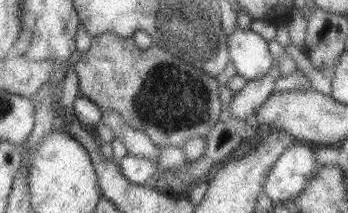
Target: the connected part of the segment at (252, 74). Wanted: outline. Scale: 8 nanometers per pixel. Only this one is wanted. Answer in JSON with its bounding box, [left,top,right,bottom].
[226,26,273,81]

